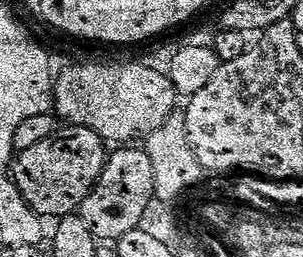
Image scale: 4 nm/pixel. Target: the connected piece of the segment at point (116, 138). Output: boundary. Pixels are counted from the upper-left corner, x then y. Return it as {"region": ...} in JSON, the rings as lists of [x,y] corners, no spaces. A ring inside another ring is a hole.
{"region":[[[101,62],[69,66],[56,75],[53,84],[56,117],[70,127],[91,129],[109,144],[133,144],[136,138],[145,140],[178,106],[179,95],[168,73],[160,74],[137,62],[125,62],[122,66],[104,66]]]}

